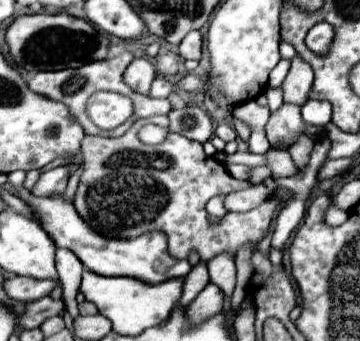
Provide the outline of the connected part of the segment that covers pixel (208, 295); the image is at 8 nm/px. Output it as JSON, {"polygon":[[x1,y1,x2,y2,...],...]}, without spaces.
{"polygon":[[209,283,197,297,195,301,187,307,187,313,191,317,191,321,201,323,207,317,213,317,215,313,219,313,223,309,223,301,225,301,225,293,215,285]]}

